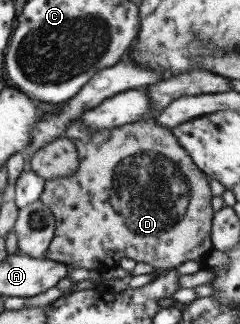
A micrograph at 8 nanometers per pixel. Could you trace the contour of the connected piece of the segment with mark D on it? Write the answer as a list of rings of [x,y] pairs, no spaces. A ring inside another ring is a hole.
[[[77,117],[71,125],[65,127],[62,135],[69,138],[75,145],[77,156],[79,156],[79,167],[77,167],[75,175],[71,175],[71,177],[44,180],[43,191],[41,191],[38,200],[51,211],[51,215],[54,217],[54,233],[51,241],[49,241],[45,258],[51,261],[59,261],[59,263],[65,264],[69,269],[95,270],[100,275],[105,271],[117,268],[121,257],[129,257],[129,259],[133,259],[135,262],[143,261],[143,263],[153,266],[153,269],[163,270],[176,268],[185,263],[185,261],[202,261],[204,256],[212,250],[210,227],[214,211],[211,207],[212,195],[209,192],[207,176],[193,164],[189,154],[181,148],[177,138],[169,129],[165,129],[161,123],[157,123],[155,120],[141,121],[139,119],[131,123],[119,125],[119,127],[113,127],[113,129],[99,129],[99,131],[91,133],[85,127],[85,123],[81,123],[81,117]]]

